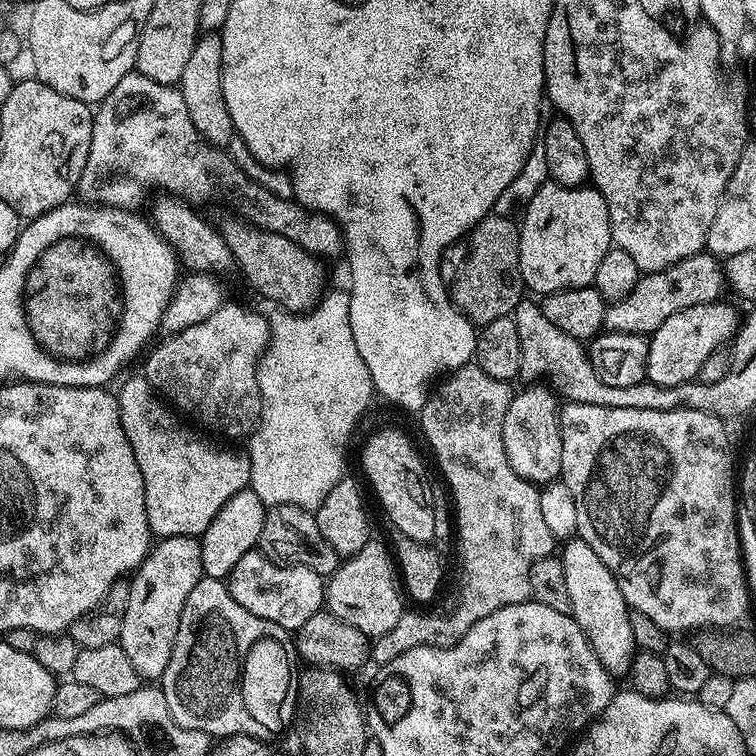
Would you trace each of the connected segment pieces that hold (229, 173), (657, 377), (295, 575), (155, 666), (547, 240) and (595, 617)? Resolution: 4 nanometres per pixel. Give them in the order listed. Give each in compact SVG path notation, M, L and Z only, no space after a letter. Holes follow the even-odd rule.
M133 70L130 74L126 74L126 78L122 78L122 82L118 82L118 86L114 86L114 90L110 90L110 94L106 94L106 98L100 101L98 107L95 109L92 118L92 137L90 138L90 154L86 158L86 166L82 166L82 174L80 181L76 183L75 191L78 193L79 199L89 206L99 206L101 208L109 209L123 209L123 210L140 210L144 204L144 199L151 194L155 188L164 188L165 193L183 198L187 203L193 206L201 206L200 204L220 204L223 200L228 200L232 196L232 208L237 217L241 220L247 220L248 223L266 230L270 234L282 234L282 238L290 238L290 242L294 242L298 246L302 246L302 250L306 250L311 255L317 258L325 258L324 256L341 255L342 252L342 237L340 234L340 227L337 226L335 220L329 216L323 216L321 212L312 212L308 208L304 208L296 201L295 198L289 198L287 195L279 196L276 192L271 192L264 184L259 184L252 176L247 176L242 169L236 168L236 164L227 156L223 147L207 144L203 138L196 132L194 122L190 122L190 113L186 110L186 102L182 102L182 94L179 87L163 84L162 82L154 82L154 78L146 78L142 73Z
M725 302L699 304L678 314L670 314L648 341L648 375L651 383L678 385L695 381L702 370L702 362L712 352L719 352L735 337L738 331L736 312ZM728 340L728 341L727 341ZM726 343L726 344L724 344Z
M259 550L242 554L238 566L226 577L226 583L234 602L238 606L250 610L250 614L258 614L258 618L266 618L266 622L274 622L289 630L299 630L306 626L314 614L325 607L325 577L320 576L310 566L297 564L276 564L266 558Z
M165 536L149 551L131 577L118 642L122 650L126 650L134 670L138 670L141 681L159 681L166 666L170 666L170 654L178 638L178 622L182 622L182 606L186 606L190 590L198 586L203 575L199 539L194 536Z
M547 182L537 190L523 209L524 221L519 221L520 230L520 273L525 289L529 293L561 292L567 288L587 288L598 274L602 258L613 247L610 230L610 214L606 210L606 198L595 186L567 188L561 184Z
M573 538L563 545L564 552L559 553L562 566L565 567L567 593L570 596L570 614L578 622L578 626L586 634L594 654L598 654L598 662L613 678L627 677L632 670L632 659L638 651L634 642L634 634L630 630L630 609L622 590L618 590L618 582L614 574L590 550L585 540Z

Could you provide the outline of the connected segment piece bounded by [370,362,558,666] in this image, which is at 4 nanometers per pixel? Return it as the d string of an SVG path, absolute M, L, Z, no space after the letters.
M469 362L447 373L431 389L428 401L420 409L420 428L436 455L445 482L452 487L452 500L456 503L460 552L464 555L464 589L452 616L428 612L432 610L405 610L391 630L375 637L370 648L373 665L390 662L418 645L454 646L486 614L529 600L531 566L543 556L553 555L552 547L557 547L558 541L542 522L540 488L521 478L510 466L502 442L502 422L514 395L512 387L509 381L490 378L486 370Z

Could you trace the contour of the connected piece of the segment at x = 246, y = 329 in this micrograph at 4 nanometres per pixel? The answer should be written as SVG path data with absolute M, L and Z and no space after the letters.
M224 302L218 310L214 310L214 314L210 314L210 318L181 332L173 332L164 339L168 340L162 341L152 353L147 353L148 361L142 368L142 374L157 393L165 401L175 405L181 413L189 412L197 425L205 424L224 436L251 437L254 426L260 422L260 391L256 367L260 365L260 355L268 344L268 316L265 313L251 312L240 304Z

